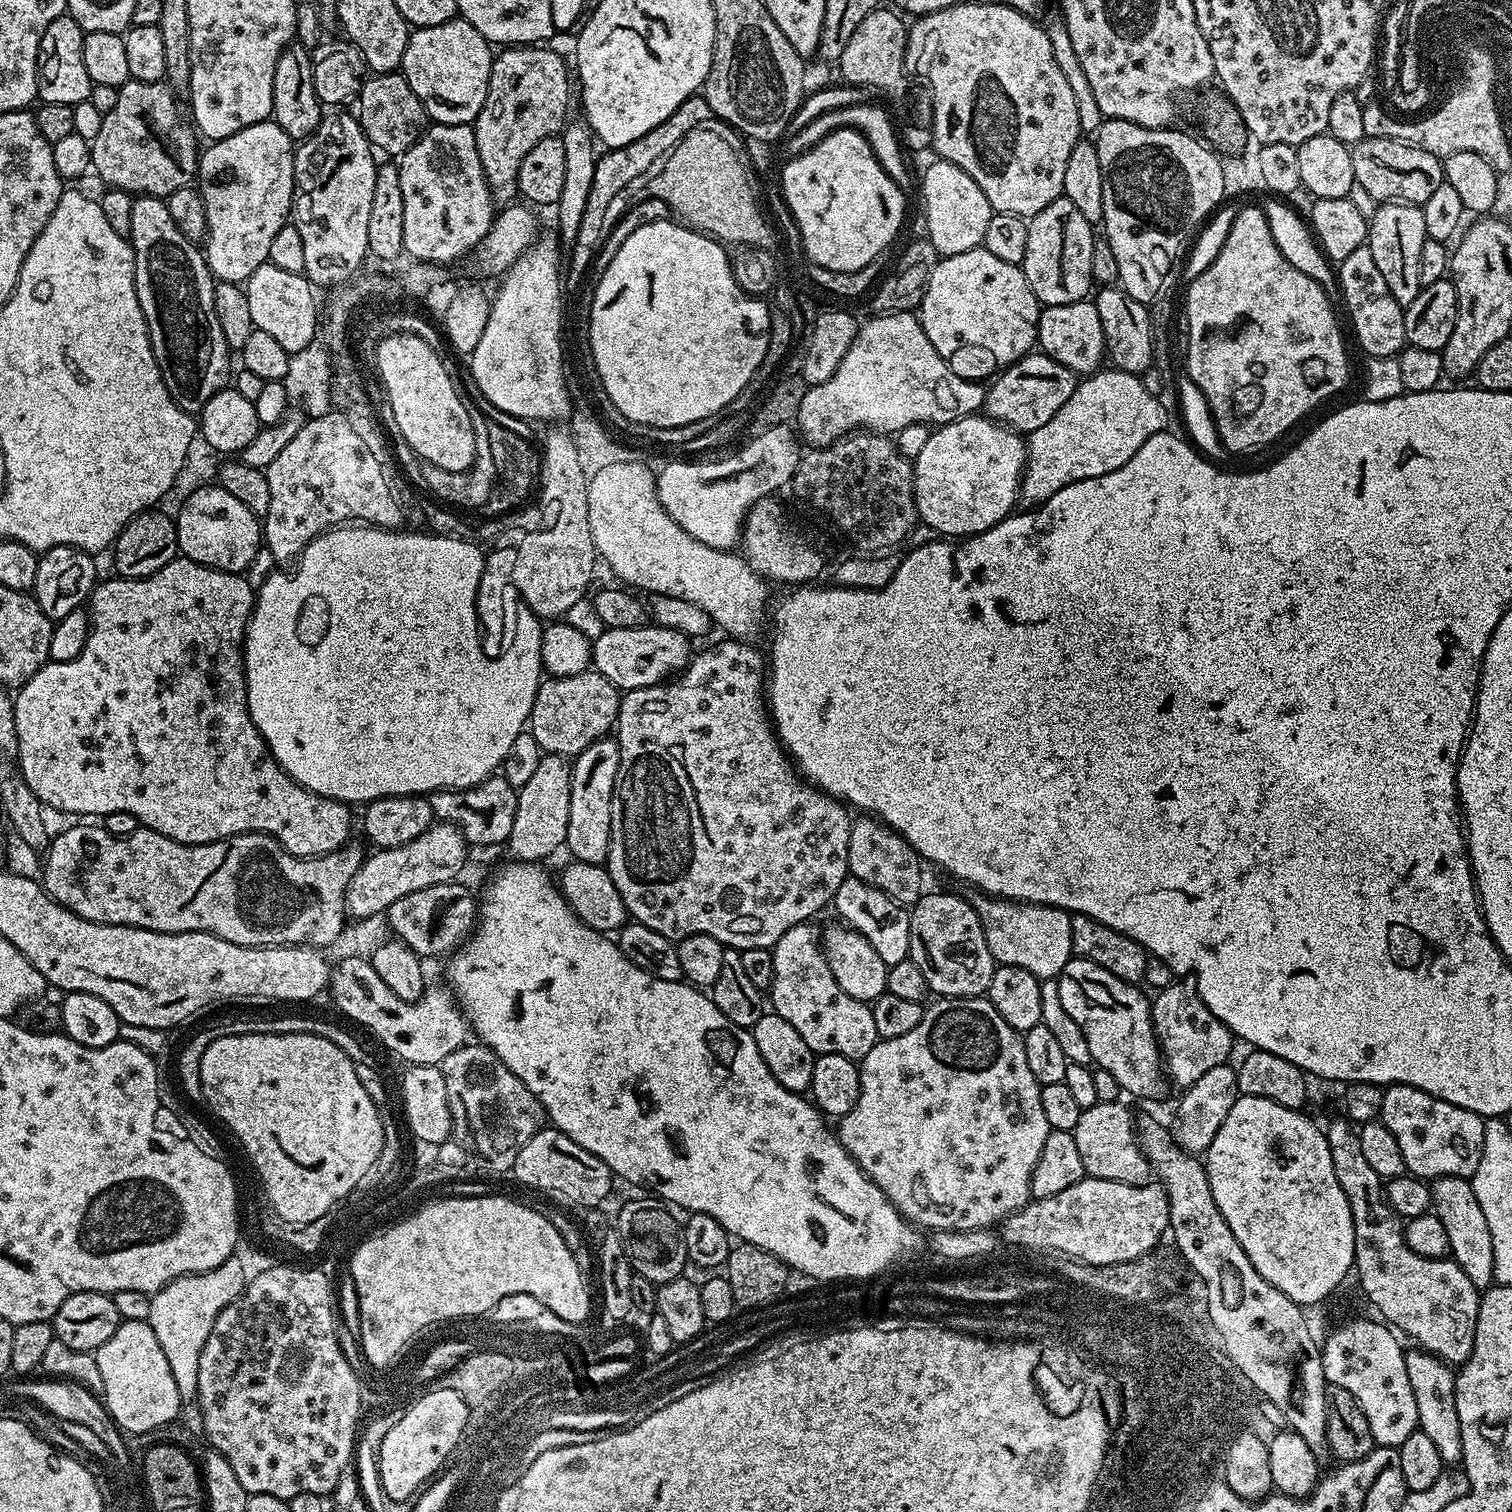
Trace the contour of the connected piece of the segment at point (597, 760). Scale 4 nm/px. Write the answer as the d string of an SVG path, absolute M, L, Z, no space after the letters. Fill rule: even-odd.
M612 738L586 746L586 750L579 752L571 761L570 822L566 826L566 848L572 851L572 860L607 865L612 837L612 799L619 761L620 745Z

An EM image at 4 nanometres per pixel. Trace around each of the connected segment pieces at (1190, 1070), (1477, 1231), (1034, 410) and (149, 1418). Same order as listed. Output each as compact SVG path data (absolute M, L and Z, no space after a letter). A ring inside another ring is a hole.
M1173 982L1169 988L1161 988L1151 1001L1152 1025L1156 1031L1156 1041L1160 1044L1162 1067L1167 1079L1177 1089L1189 1088L1202 1074L1206 1074L1213 1066L1229 1063L1228 1055L1232 1052L1234 1037L1226 1027L1202 1002L1195 987L1188 982Z
M1437 1176L1431 1181L1431 1211L1442 1222L1448 1239L1451 1259L1474 1282L1477 1290L1493 1287L1494 1284L1494 1242L1490 1242L1490 1226L1486 1226L1486 1214L1474 1198L1471 1179L1462 1176Z
M1033 350L1021 360L1015 360L1001 372L1004 373L992 385L987 385L983 411L988 419L1021 434L1038 430L1038 426L1046 426L1046 422L1050 422L1050 418L1062 410L1066 398L1074 394L1078 383L1077 373L1062 366L1062 362L1054 362L1054 358L1039 350Z
M147 1320L121 1322L118 1330L114 1330L114 1335L107 1342L102 1342L102 1346L96 1349L94 1355L98 1362L98 1370L102 1373L102 1403L108 1409L108 1414L117 1428L125 1433L143 1434L164 1423L170 1423L181 1415L179 1412L182 1401L178 1394L178 1386L174 1386L174 1374L170 1374L170 1362L166 1362L166 1354L162 1354L162 1346L158 1346L158 1338Z

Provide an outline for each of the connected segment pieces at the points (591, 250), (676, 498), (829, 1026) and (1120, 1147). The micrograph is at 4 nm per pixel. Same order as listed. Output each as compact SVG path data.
M702 94L691 96L686 98L686 102L682 102L682 106L678 106L678 110L674 110L674 114L670 114L670 118L666 118L666 122L654 126L654 130L642 134L642 138L626 146L605 151L603 153L605 156L601 155L597 159L593 185L590 188L589 198L586 200L586 208L582 213L582 226L578 226L578 238L570 248L572 257L568 260L568 268L566 260L566 271L562 276L563 287L568 292L579 290L584 275L589 275L592 257L595 256L597 248L603 242L604 235L620 221L621 213L612 212L612 210L622 196L626 195L643 178L649 179L668 159L668 155L676 149L678 142L682 142L682 138L690 134L690 130L704 128L709 123L708 119L713 119L713 116L710 102L706 102Z
M779 424L763 429L741 452L725 460L712 460L709 464L669 462L666 470L657 475L656 493L666 514L686 534L698 538L698 542L706 542L706 546L732 550L741 543L749 510L758 501L776 494L783 484L791 485L801 455L802 444L797 433L788 424Z
M805 922L786 930L782 938L770 950L772 961L774 962L774 978L770 989L770 1008L775 1015L786 1018L798 1034L802 1034L802 1042L810 1046L813 1054L825 1056L826 1054L842 1054L846 1058L854 1061L863 1060L866 1054L875 1046L878 1039L874 1030L874 1014L871 1007L865 1001L858 998L850 998L842 986L834 978L830 966L824 957L824 949L820 943L822 940L821 933L812 929L811 923Z
M1106 1100L1083 1109L1078 1126L1071 1132L1078 1145L1078 1155L1082 1157L1085 1177L1093 1176L1099 1180L1122 1182L1130 1186L1149 1183L1150 1161L1140 1148L1140 1141L1136 1139L1131 1110L1124 1104Z

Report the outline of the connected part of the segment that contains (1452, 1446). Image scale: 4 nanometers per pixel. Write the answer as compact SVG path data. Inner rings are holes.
M1408 1350L1404 1356L1407 1377L1410 1378L1410 1387L1417 1406L1419 1431L1433 1440L1444 1465L1459 1465L1462 1461L1462 1426L1458 1426L1456 1372L1453 1365L1423 1350Z

